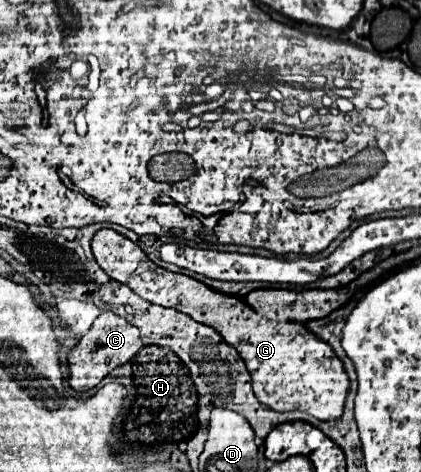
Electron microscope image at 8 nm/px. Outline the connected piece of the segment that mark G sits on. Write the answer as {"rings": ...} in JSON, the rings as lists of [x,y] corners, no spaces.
{"rings":[[[113,229],[97,231],[91,249],[99,267],[111,279],[127,285],[145,301],[177,309],[217,329],[229,345],[235,347],[237,343],[237,351],[251,373],[253,391],[263,405],[273,411],[305,411],[321,421],[339,419],[349,389],[349,377],[333,349],[325,341],[315,339],[303,323],[269,321],[239,297],[217,293],[189,275],[171,273],[155,265],[137,243]]]}

